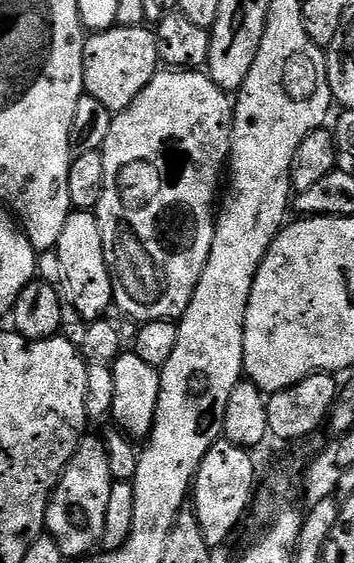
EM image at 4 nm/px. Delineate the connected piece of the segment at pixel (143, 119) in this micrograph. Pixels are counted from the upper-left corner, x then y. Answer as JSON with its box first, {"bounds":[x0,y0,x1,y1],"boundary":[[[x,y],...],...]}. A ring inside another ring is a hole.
{"bounds":[97,69,235,324],"boundary":[[[160,69],[154,77],[137,93],[133,105],[118,112],[109,125],[109,137],[105,137],[103,146],[103,160],[105,161],[105,189],[101,193],[101,201],[97,208],[101,237],[105,245],[105,261],[111,270],[113,293],[115,294],[114,306],[120,307],[131,319],[139,319],[140,324],[170,319],[178,321],[185,313],[189,301],[193,301],[193,293],[201,281],[201,273],[209,261],[209,253],[213,249],[215,240],[215,220],[217,218],[217,203],[215,207],[215,194],[219,191],[219,178],[224,178],[225,168],[231,158],[231,128],[235,126],[235,109],[233,99],[228,92],[222,91],[213,82],[210,74],[199,69]],[[126,167],[144,167],[139,179],[143,183],[119,183],[119,171]]]}

